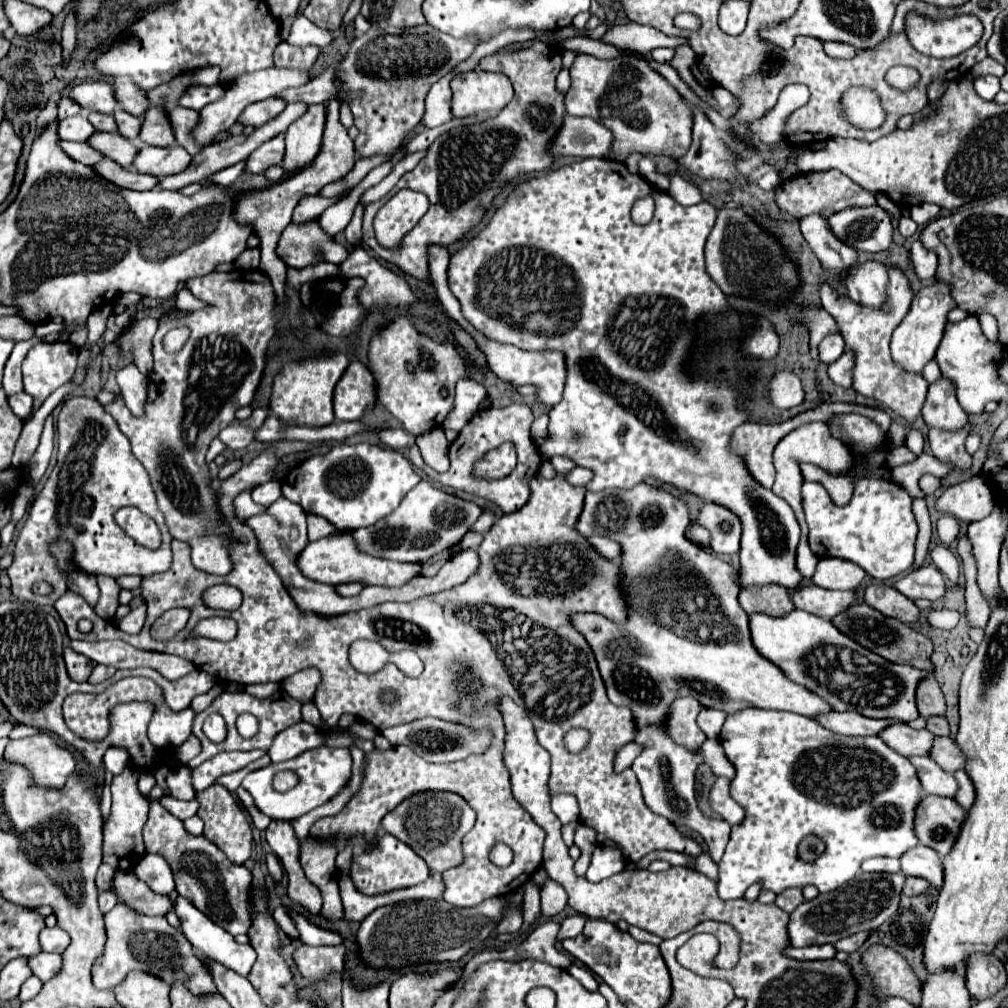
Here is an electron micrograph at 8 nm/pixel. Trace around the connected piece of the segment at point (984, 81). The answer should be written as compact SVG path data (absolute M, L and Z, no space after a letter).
M988 75L988 77L978 77L978 79L974 81L974 89L976 89L976 93L978 93L982 99L992 101L994 95L1000 91L1000 79L998 79L998 77L992 77L992 75Z

